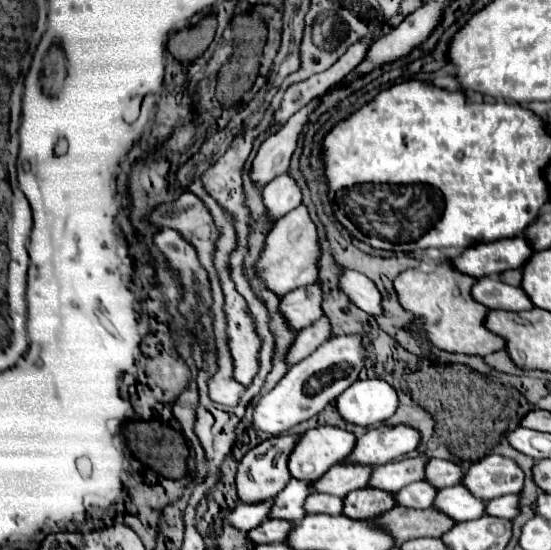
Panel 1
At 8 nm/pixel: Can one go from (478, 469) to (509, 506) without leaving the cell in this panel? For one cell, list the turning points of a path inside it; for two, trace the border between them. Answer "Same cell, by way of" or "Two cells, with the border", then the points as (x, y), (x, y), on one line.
Two cells, with the border (487, 501), (493, 500), (494, 498), (499, 498), (500, 496), (510, 495), (513, 493), (521, 493)

